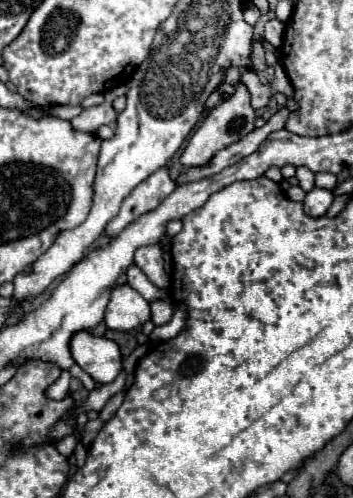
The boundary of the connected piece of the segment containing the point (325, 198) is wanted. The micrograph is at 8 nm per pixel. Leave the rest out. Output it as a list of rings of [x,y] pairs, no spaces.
[[[315,187],[313,191],[307,193],[307,197],[305,197],[305,201],[303,201],[305,213],[307,213],[309,217],[323,217],[323,215],[327,213],[327,209],[331,207],[333,199],[335,199],[335,197],[333,197],[331,191]]]

